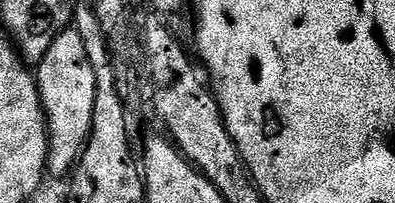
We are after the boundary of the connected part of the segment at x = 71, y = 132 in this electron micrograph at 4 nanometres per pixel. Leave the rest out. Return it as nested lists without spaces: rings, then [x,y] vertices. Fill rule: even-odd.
[[[73,29],[59,33],[56,41],[48,45],[48,53],[44,53],[42,60],[36,65],[38,92],[42,98],[42,108],[46,114],[46,132],[50,135],[50,152],[46,158],[46,165],[51,176],[69,176],[79,162],[86,139],[90,136],[92,125],[92,109],[96,106],[96,73],[92,73],[92,61],[88,61],[88,49],[84,47],[84,37]]]

